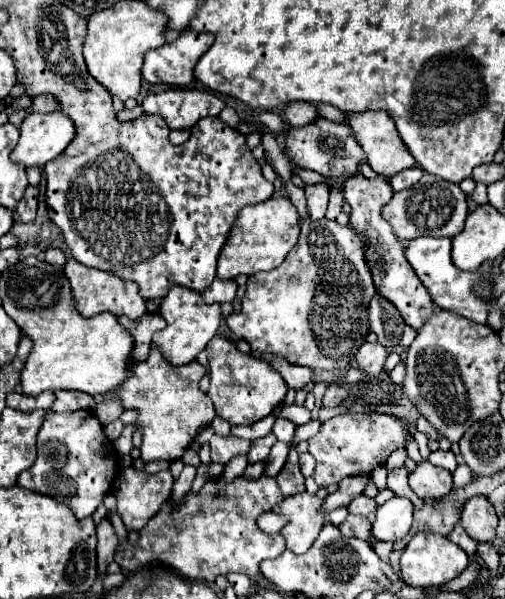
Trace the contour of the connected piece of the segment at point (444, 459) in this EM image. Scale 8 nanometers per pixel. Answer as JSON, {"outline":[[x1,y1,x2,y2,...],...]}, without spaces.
{"outline":[[435,451,435,453,431,453,429,455,429,461,433,463,433,465,437,465,437,467,443,467,443,469,447,469,447,471,455,471,455,467,457,467,457,461,455,461,455,455,451,453,451,451]]}

